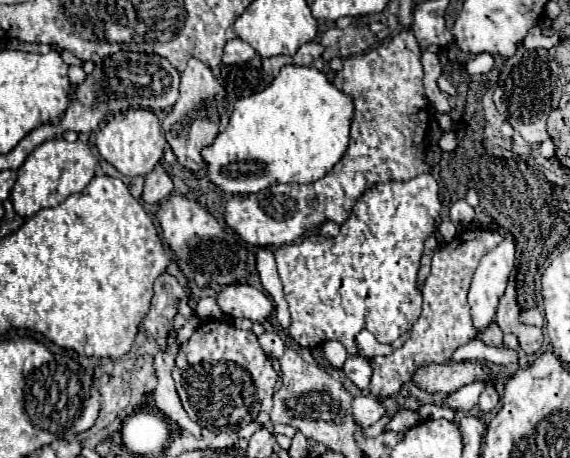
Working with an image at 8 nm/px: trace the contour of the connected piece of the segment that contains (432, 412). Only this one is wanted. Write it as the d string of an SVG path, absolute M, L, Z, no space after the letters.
M421 405L417 413L425 420L429 419L454 419L455 413L448 407L439 407L439 405Z

